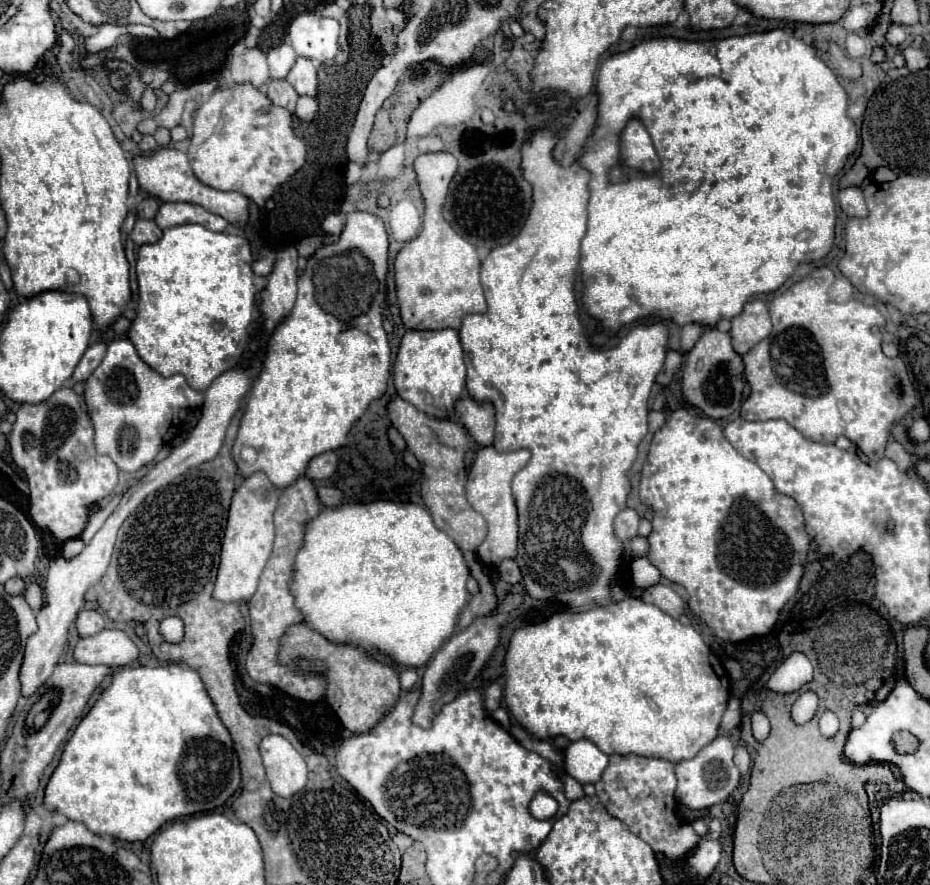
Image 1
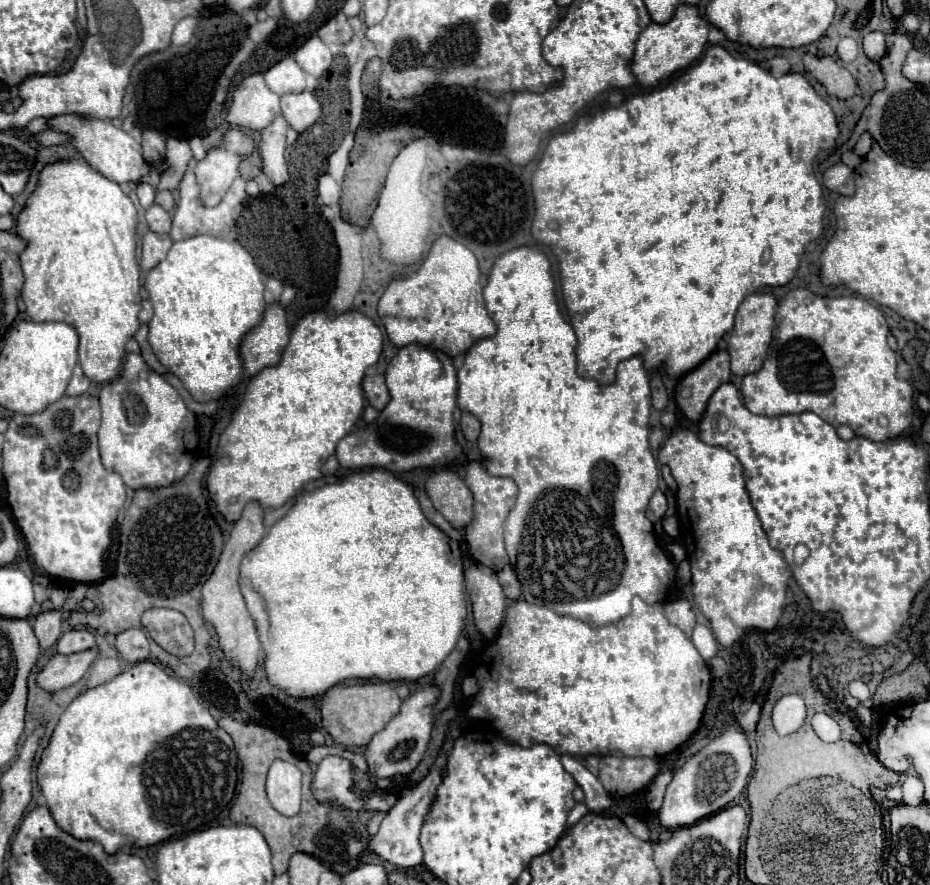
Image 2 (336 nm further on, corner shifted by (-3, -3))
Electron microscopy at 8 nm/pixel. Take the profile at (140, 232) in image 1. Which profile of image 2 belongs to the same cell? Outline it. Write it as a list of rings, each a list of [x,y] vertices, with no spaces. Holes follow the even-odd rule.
[[[148,232],[142,240],[142,256],[140,256],[140,268],[144,272],[152,270],[160,260],[164,260],[164,256],[168,254],[172,246],[172,240],[168,234],[156,234],[156,232]]]

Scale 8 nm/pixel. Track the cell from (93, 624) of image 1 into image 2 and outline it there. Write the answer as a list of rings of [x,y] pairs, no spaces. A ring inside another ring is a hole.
[[[86,628],[82,630],[68,630],[60,640],[58,640],[58,652],[60,654],[74,654],[74,652],[82,652],[88,648],[94,648],[96,640],[92,636],[92,632],[88,632]]]

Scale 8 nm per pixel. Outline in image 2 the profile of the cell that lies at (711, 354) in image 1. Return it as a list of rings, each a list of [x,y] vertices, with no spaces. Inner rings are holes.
[[[716,350],[676,386],[676,402],[684,416],[700,422],[710,396],[726,382],[730,382],[730,356],[726,350]]]

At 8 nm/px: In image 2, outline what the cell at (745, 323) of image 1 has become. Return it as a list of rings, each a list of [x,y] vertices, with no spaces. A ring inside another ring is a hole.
[[[752,294],[746,296],[736,312],[734,328],[724,336],[728,352],[732,356],[732,374],[746,376],[750,372],[758,372],[766,358],[766,350],[772,342],[772,328],[774,328],[774,312],[776,300],[770,294]]]

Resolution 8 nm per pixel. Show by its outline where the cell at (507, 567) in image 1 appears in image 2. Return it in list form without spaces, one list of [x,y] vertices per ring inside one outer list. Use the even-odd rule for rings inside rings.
[[[504,566],[504,568],[498,572],[498,578],[500,578],[500,586],[504,588],[504,594],[506,594],[510,600],[518,600],[518,598],[520,598],[520,582],[518,582],[512,566]]]

